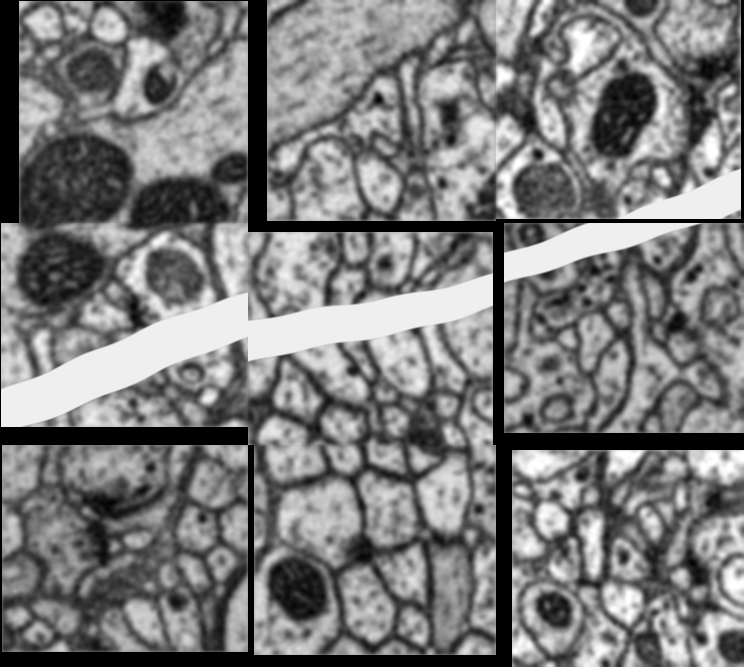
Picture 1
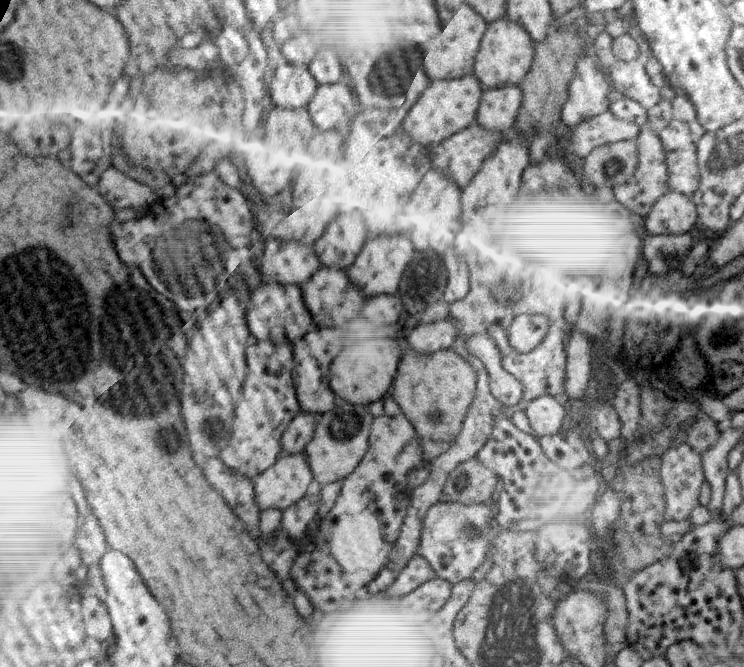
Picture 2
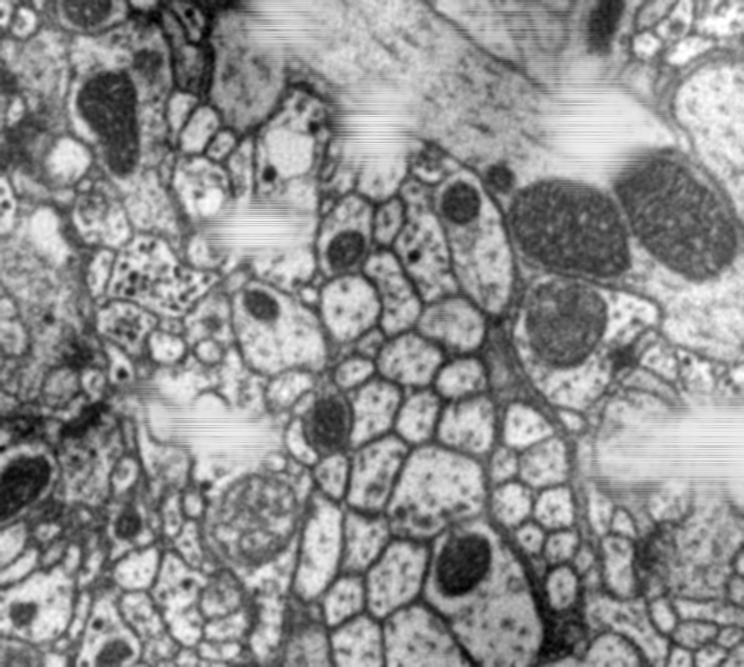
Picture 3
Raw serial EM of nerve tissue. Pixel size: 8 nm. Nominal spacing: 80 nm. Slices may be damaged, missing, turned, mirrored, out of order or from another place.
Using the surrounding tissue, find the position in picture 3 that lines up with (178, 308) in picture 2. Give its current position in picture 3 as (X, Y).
(555, 269)

